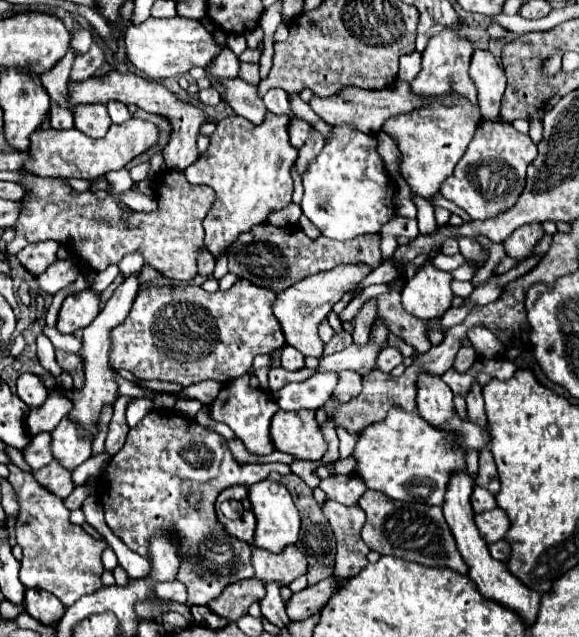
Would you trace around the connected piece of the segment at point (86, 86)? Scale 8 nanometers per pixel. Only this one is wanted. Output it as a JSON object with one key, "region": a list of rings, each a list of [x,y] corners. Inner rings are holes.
{"region":[[[109,71],[103,77],[89,77],[77,85],[69,85],[69,101],[73,105],[79,103],[107,103],[107,101],[121,101],[125,105],[135,103],[137,107],[141,107],[147,113],[153,115],[161,115],[169,121],[171,125],[171,137],[167,141],[167,145],[163,147],[163,157],[165,157],[165,165],[167,169],[186,169],[192,165],[198,158],[197,137],[199,129],[205,121],[209,121],[209,117],[195,107],[193,103],[185,103],[181,99],[177,99],[165,85],[157,83],[157,81],[147,81],[135,73],[117,73],[117,71]]]}

